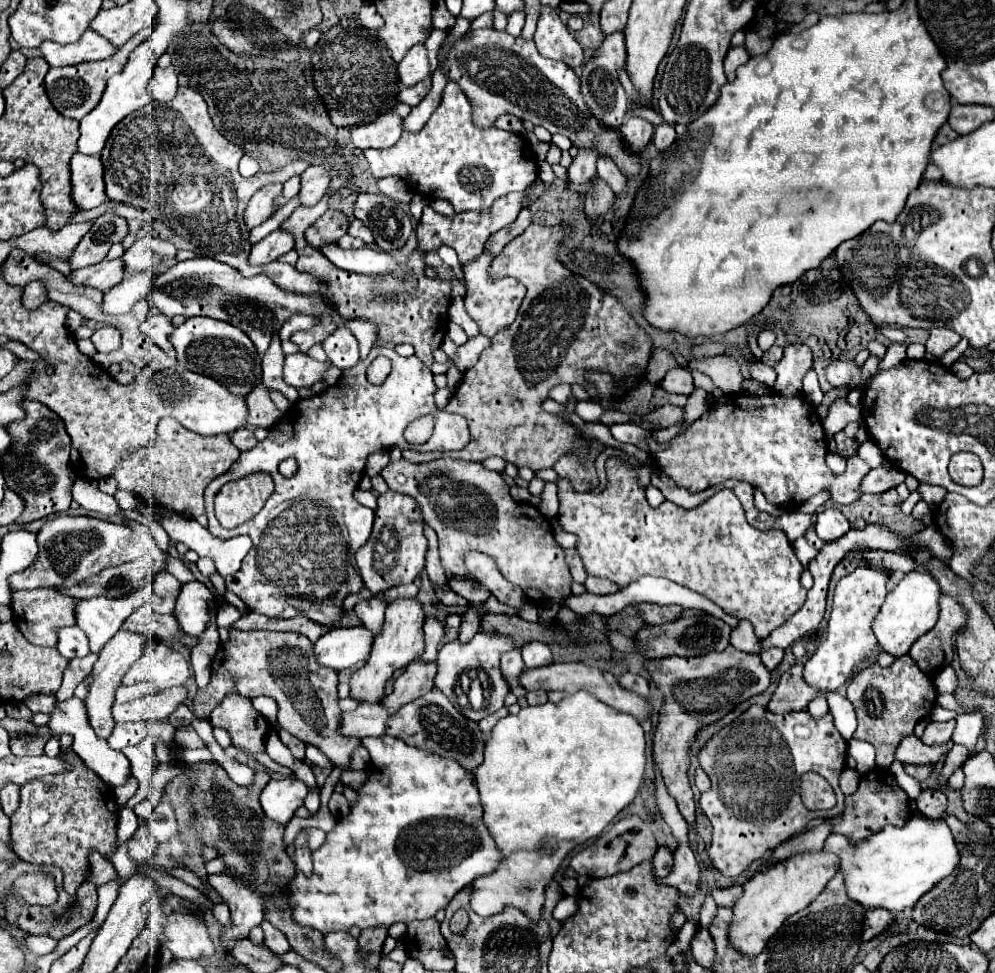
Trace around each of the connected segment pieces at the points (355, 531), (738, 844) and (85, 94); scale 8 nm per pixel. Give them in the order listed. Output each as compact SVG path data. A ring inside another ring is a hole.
M375 346L365 360L359 360L357 366L345 370L335 386L327 388L325 392L321 392L321 394L317 394L309 400L297 400L295 404L291 404L289 410L283 414L283 416L291 416L291 418L281 418L269 430L269 436L263 442L259 442L253 450L241 452L239 460L229 468L229 472L215 478L205 490L205 508L207 508L207 518L209 518L209 532L215 538L221 538L221 540L229 540L229 538L239 536L239 534L247 534L253 540L253 548L245 556L245 562L241 564L241 570L225 580L227 590L237 594L245 602L245 606L249 610L257 612L257 614L267 614L267 616L273 616L273 618L285 618L285 602L287 602L291 614L301 612L309 620L313 620L321 626L327 626L327 628L331 628L337 620L341 620L341 616L345 614L343 612L345 596L351 594L351 592L357 594L365 588L365 584L361 582L361 574L357 574L357 562L353 562L353 556L349 556L349 554L355 554L361 546L365 546L365 542L369 540L371 528L373 528L373 518L375 518L373 510L361 506L353 498L353 490L357 488L357 484L361 480L361 474L365 470L365 458L371 452L377 452L381 448L393 448L393 446L401 446L403 450L413 448L413 450L427 452L427 450L461 450L469 444L469 428L467 428L465 418L461 418L459 414L445 414L445 412L437 410L437 406L433 402L435 390L437 390L437 386L433 382L431 370L417 356L401 358L393 348ZM379 354L387 356L391 360L393 368L391 368L391 374L387 376L387 380L381 386L373 386L367 380L365 372L367 372L367 366L371 364L371 360L377 358ZM415 372L419 372L427 378L417 378ZM425 414L435 416L435 432L433 432L431 440L427 440L425 444L409 444L403 438L405 428L415 418L425 416ZM289 456L293 456L297 460L299 470L293 478L283 478L277 472L277 466L283 458L289 458ZM253 472L269 472L273 482L275 482L275 492L255 518L251 518L249 522L245 522L245 524L241 524L233 530L227 530L215 518L213 496L217 494L217 490L225 482L249 476ZM309 538L321 538L323 558L319 558L319 542L315 544L317 548L311 550ZM317 568L319 568L319 584L309 584L309 580L315 578Z
M751 706L737 720L723 726L715 732L705 746L697 752L699 764L711 780L709 792L701 794L701 808L713 824L713 842L709 848L709 858L713 866L725 876L739 876L751 862L759 860L767 850L773 850L781 842L789 840L795 834L801 834L805 826L815 818L833 818L843 812L843 792L839 790L837 774L843 772L847 760L847 742L833 726L831 714L823 718L813 718L809 712L793 712L793 714L773 714L767 708ZM805 772L823 774L823 778L837 792L835 810L811 812L803 806L799 798L799 780Z
M151 28L147 30L141 30L139 34L135 34L129 42L125 42L117 54L113 54L111 58L107 60L101 60L101 62L85 62L85 64L75 64L75 66L63 66L63 68L49 68L47 76L45 76L45 88L47 88L47 94L49 94L49 100L51 104L57 108L57 112L61 112L63 116L69 116L69 118L75 118L75 120L81 120L85 114L89 114L97 102L101 100L101 94L105 92L105 86L107 86L107 80L113 76L113 74L119 74L123 68L125 68L125 62L129 60L129 54L135 50L135 46L139 42L143 42L145 38L149 38L151 34Z

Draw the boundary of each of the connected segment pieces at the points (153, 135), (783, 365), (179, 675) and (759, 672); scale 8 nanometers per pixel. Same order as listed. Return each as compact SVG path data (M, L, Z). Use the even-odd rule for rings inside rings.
M179 88L177 96L171 102L157 102L151 100L141 110L125 116L121 124L111 130L109 142L101 152L103 168L105 168L105 194L109 200L127 202L139 206L151 214L155 220L163 220L171 226L177 234L185 236L193 248L209 258L225 262L237 268L243 276L267 274L277 286L291 292L311 294L311 292L325 292L325 282L313 274L299 272L289 264L281 264L279 260L269 262L265 266L249 266L249 228L243 224L243 212L249 204L249 198L263 186L269 184L269 174L259 172L253 178L243 178L237 172L237 164L243 156L243 150L231 142L227 142L217 130L213 128L211 116L207 112L207 104L203 96L193 88Z
M785 346L783 358L777 362L777 386L773 388L781 396L793 396L801 392L801 380L811 368L811 348L809 346Z
M149 640L143 656L123 674L121 684L139 684L139 682L151 682L157 686L159 692L175 686L185 686L187 678L191 676L189 660L165 646L163 642Z
M727 646L723 652L713 652L693 658L681 658L681 656L657 658L649 662L647 670L651 672L651 678L665 696L665 704L659 710L659 726L653 738L653 758L657 768L661 770L669 794L675 798L679 806L681 816L689 824L695 824L693 792L687 780L687 768L689 768L687 750L695 738L695 732L701 726L723 718L743 700L765 692L767 686L771 684L771 674L769 670L765 670L765 664L757 654L745 654L733 646Z

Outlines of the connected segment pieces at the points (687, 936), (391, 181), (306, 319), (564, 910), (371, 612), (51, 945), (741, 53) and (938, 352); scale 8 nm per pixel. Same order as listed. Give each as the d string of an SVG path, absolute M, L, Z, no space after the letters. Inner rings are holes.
M693 920L686 921L677 936L676 942L673 942L667 949L667 954L673 956L675 953L687 951L695 931L695 922Z
M393 176L381 178L381 180L377 180L377 188L379 188L381 194L385 194L393 200L399 200L399 202L405 202L405 204L411 202L411 190L401 178L393 178Z
M293 316L293 318L289 320L289 324L287 324L285 328L281 328L279 338L281 338L281 340L289 340L293 332L297 332L297 330L309 330L309 328L313 328L313 326L315 326L315 318L313 318L313 316Z
M565 896L553 910L553 918L557 918L559 922L563 922L567 916L571 916L577 910L577 900L571 896Z
M373 598L373 600L363 600L363 602L359 602L353 610L357 612L357 616L359 616L359 620L363 622L363 626L369 628L369 630L373 630L375 636L379 636L379 634L381 634L381 624L383 624L383 620L385 620L385 618L383 618L385 606L387 606L385 600Z
M29 936L23 944L25 944L25 948L29 948L31 952L43 956L43 954L51 954L51 952L55 952L59 942L53 940L53 938L49 938L49 936Z
M737 46L737 48L729 48L727 56L725 56L725 76L729 82L733 82L735 78L735 70L745 64L749 60L749 54L745 50L745 46Z
M932 328L929 330L929 338L925 346L927 346L927 352L931 352L933 356L942 356L960 340L961 337L948 328Z

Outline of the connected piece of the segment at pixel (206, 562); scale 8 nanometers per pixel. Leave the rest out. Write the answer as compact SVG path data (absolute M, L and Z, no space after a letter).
M199 558L195 566L197 566L197 570L199 570L199 574L203 576L203 582L207 582L207 584L209 584L209 580L211 580L211 576L213 576L213 574L217 572L217 570L215 570L215 566L213 566L213 562L211 562L209 558Z

